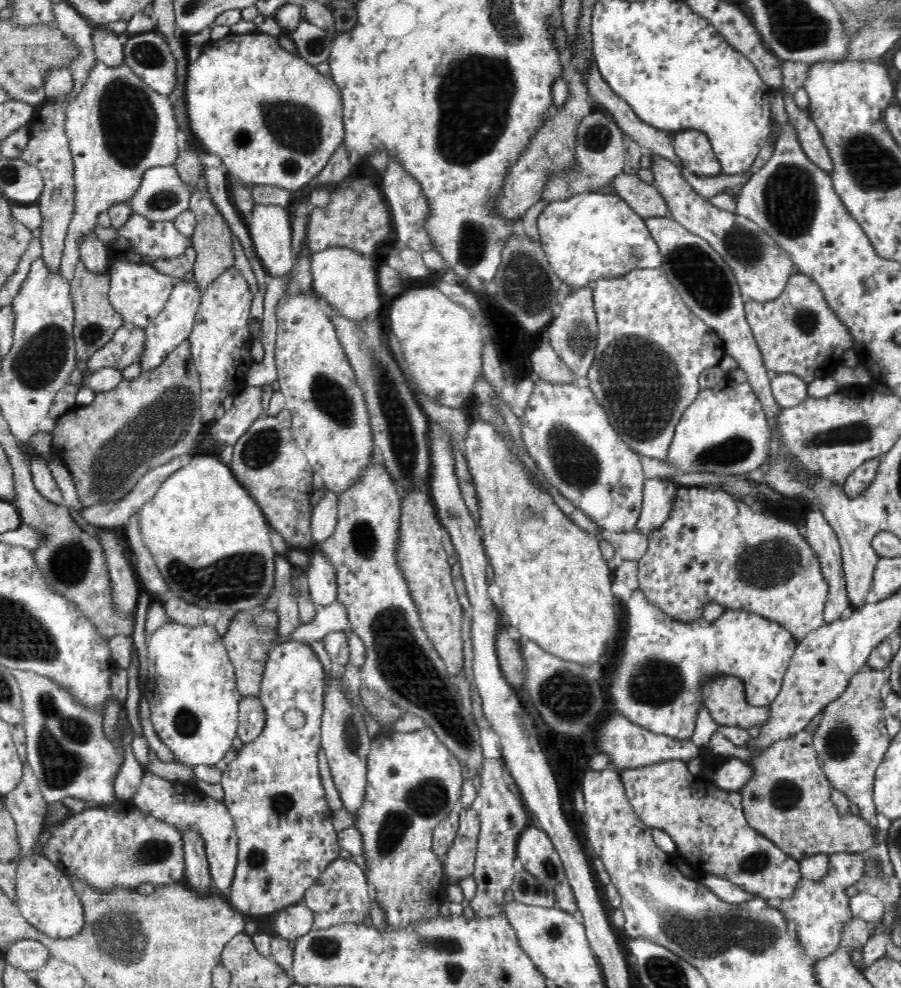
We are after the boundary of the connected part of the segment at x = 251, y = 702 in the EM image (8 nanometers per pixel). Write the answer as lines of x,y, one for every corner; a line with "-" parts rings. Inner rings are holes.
244,696
239,705
237,736
243,743
252,742
264,728
266,711
257,696

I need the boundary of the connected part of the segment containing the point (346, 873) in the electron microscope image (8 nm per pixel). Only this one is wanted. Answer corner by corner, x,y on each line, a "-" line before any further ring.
337,858
323,870
316,884
305,892
302,902
313,912
312,929
324,930
345,923
362,923
370,914
373,897
367,875
358,864
349,859

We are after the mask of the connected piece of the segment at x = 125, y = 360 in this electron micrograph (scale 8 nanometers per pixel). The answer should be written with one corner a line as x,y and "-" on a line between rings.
124,323
102,348
96,350
87,360
91,372
112,367
123,370
138,362
145,352
145,332
143,328

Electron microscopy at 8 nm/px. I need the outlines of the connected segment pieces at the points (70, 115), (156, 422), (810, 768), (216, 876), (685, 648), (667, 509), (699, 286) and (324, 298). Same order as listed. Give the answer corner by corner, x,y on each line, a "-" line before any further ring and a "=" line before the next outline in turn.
97,62
90,70
80,94
68,102
64,118
73,157
76,193
75,211
67,233
59,275
71,281
76,265
80,262
79,243
84,236
95,235
99,214
107,211
110,206
116,206
118,202
131,201
141,186
146,170
174,164
179,155
177,144
181,136
171,99
150,88
125,63
106,66
103,62
=
188,339
181,342
172,352
168,355
168,358
164,360
160,366
153,368
152,370
141,372
137,378
133,380
123,381
114,390
95,393
94,400
87,405
75,407
73,410
64,413
60,418
56,419
56,426
51,432
52,438
52,452
59,457
62,464
70,471
72,475
74,486
78,500
82,506
92,506
96,504
112,504
112,502
118,502
120,498
124,498
135,487
135,484
150,470
171,461
174,457
179,457
188,453
196,446
198,438
201,438
206,430
207,424
201,417
200,410
201,403
201,388
199,383
198,371
196,370
192,351
190,348
190,341
=
800,731
799,733
793,734
791,737
774,742
774,744
771,744
768,748
763,749
762,753
758,754
758,756
754,756
754,758
750,758
750,760
745,760
745,763
749,764
752,771
754,771
754,778
750,778
748,786
744,786
744,788
739,791
743,806
743,815
748,821
747,825
764,835
768,840
771,840
776,846
780,847
780,850
783,850
797,861
802,861
806,857
818,853
828,855
831,855
832,853
858,853
859,851
868,850
870,848
875,849
878,844
884,842
885,836
880,835
880,832
877,832
875,828
872,828
871,824
866,822
861,815
852,815
850,811
848,812
848,816
841,816
841,814
837,813
836,805
831,799
830,790
832,790
833,787
830,785
826,775
822,773
820,765
818,764
816,749
812,746
812,734
808,734
808,731
=
150,772
144,774
140,788
130,801
142,812
176,825
181,832
188,828
197,828
199,836
205,842
213,890
228,890
231,887
238,860
238,835
232,815
222,801
206,795
187,782
168,782
=
640,587
631,591
631,596
624,606
626,614
628,614
628,616
626,616
626,636
624,636
623,642
624,648
621,649
622,652
619,651
618,654
616,654
616,658
612,661
612,663
614,663
613,670
610,672
610,676
608,676
608,694
610,694
609,698
612,698
612,701
614,702
612,707
625,718
628,718
630,722
643,726
645,729
648,729
653,733
663,734
675,739
686,740
692,736
700,708
703,706
702,688
704,688
705,683
708,683
711,679
724,676
739,678
744,683
746,701
748,704
751,706
772,705
776,695
780,692
789,662
795,654
799,643
798,640
794,639
794,635
780,625
780,623
771,621
770,619
766,619
754,613
747,613
744,610
723,609
723,613
720,614
719,619
716,618
715,621
708,621
704,617
700,617
693,621
676,622
668,618
660,607
648,601
648,599
644,597
644,591
642,591
=
645,479
643,502
635,528
649,536
670,516
679,486
675,480
=
672,217
645,218
644,223
660,249
663,258
661,267
665,270
668,280
676,287
688,309
715,330
718,338
724,342
725,354
734,358
738,368
744,370
747,383
755,391
763,406
768,426
772,429
772,426
776,426
776,416
780,407
772,396
770,389
772,375
764,366
760,349
746,320
744,310
746,303
742,301
742,293
732,269
707,240
691,234
=
328,246
326,250
311,252
312,292
326,309
336,309
348,320
376,319
382,314
382,300
374,257
362,255
348,247

